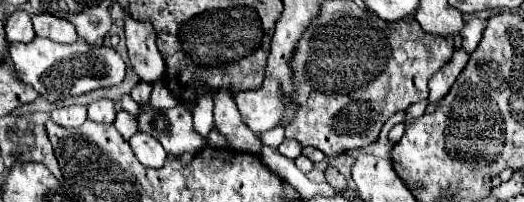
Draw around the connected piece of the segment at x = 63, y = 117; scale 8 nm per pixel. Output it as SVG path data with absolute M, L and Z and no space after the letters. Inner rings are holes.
M73 105L73 107L63 107L63 109L55 109L51 113L51 119L61 125L61 127L79 127L85 123L87 119L87 109L81 105Z

